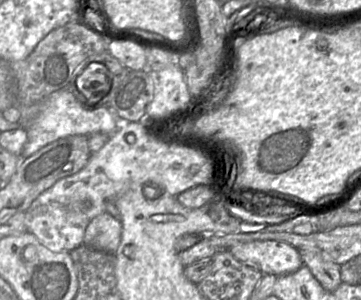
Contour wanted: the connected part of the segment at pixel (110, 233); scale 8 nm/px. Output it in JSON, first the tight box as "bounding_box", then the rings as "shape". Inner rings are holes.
{"bounding_box":[83,212,121,254],"shape":[[[105,212],[90,221],[85,230],[83,244],[114,254],[120,244],[121,235],[121,221]]]}

